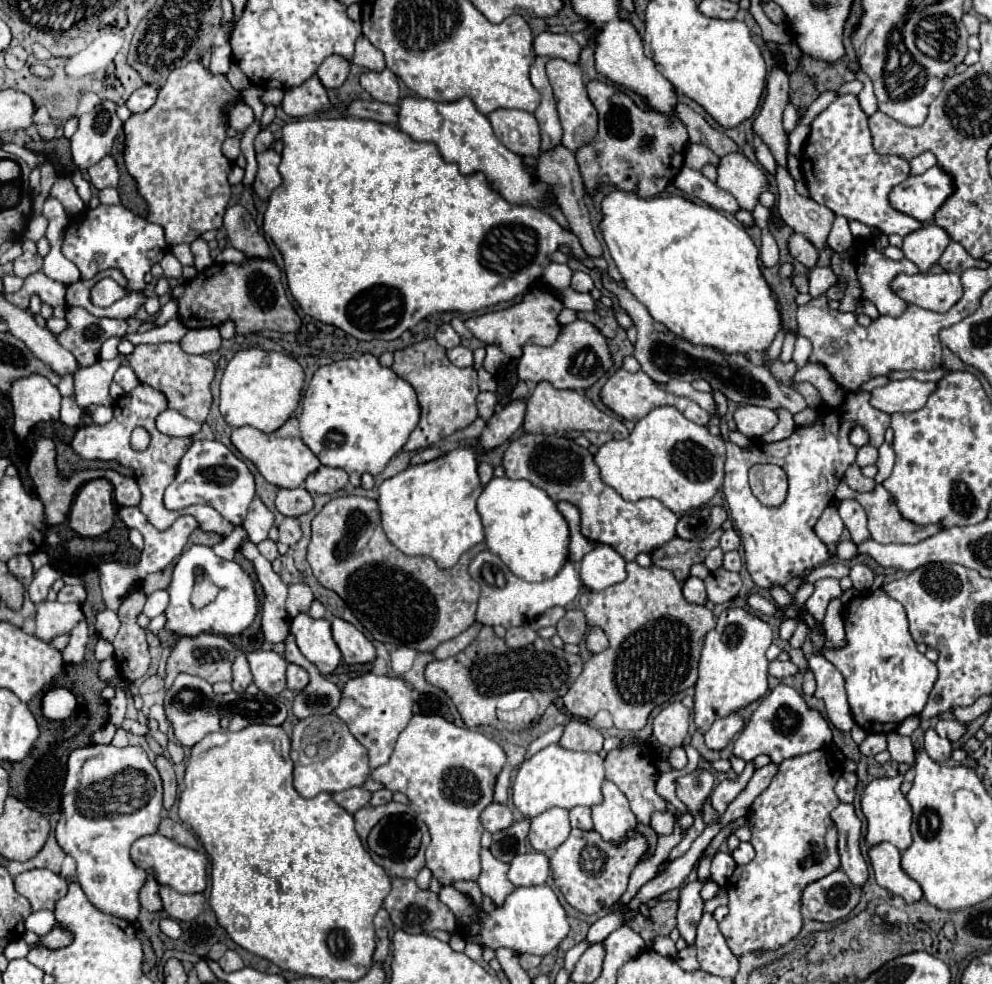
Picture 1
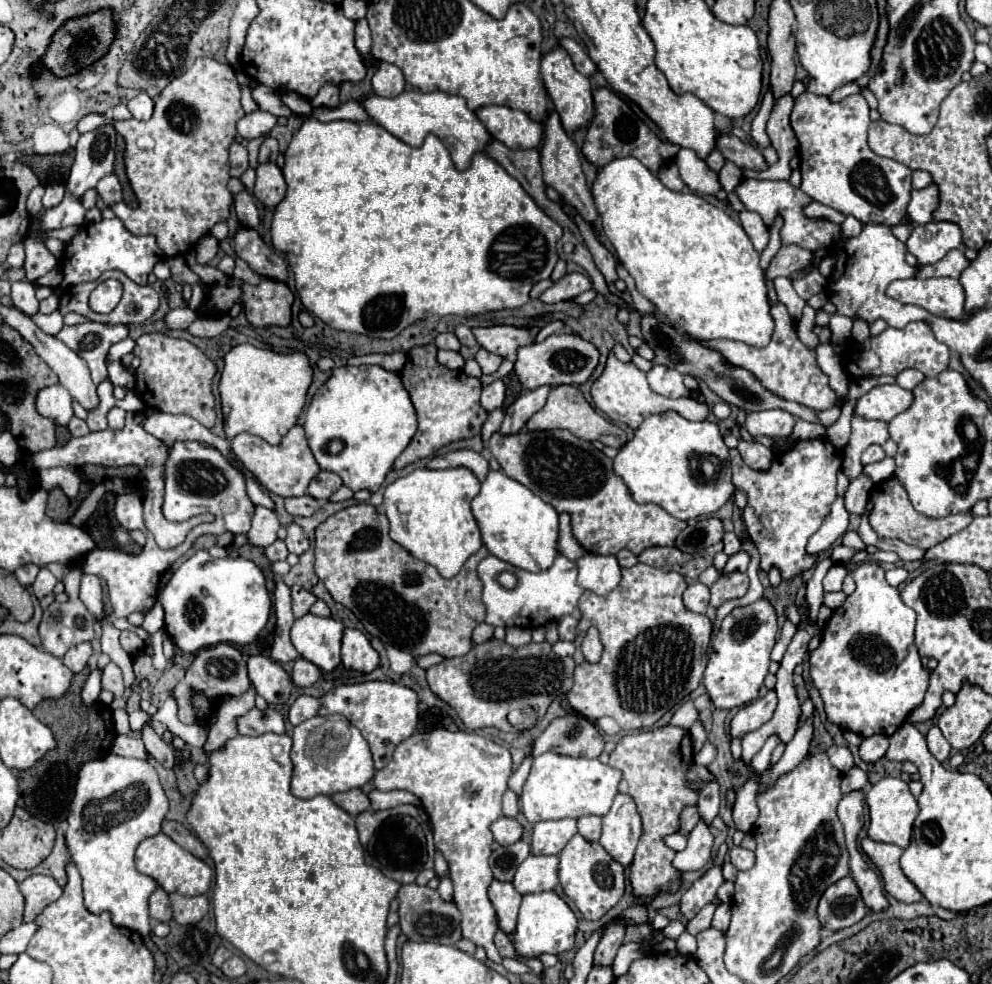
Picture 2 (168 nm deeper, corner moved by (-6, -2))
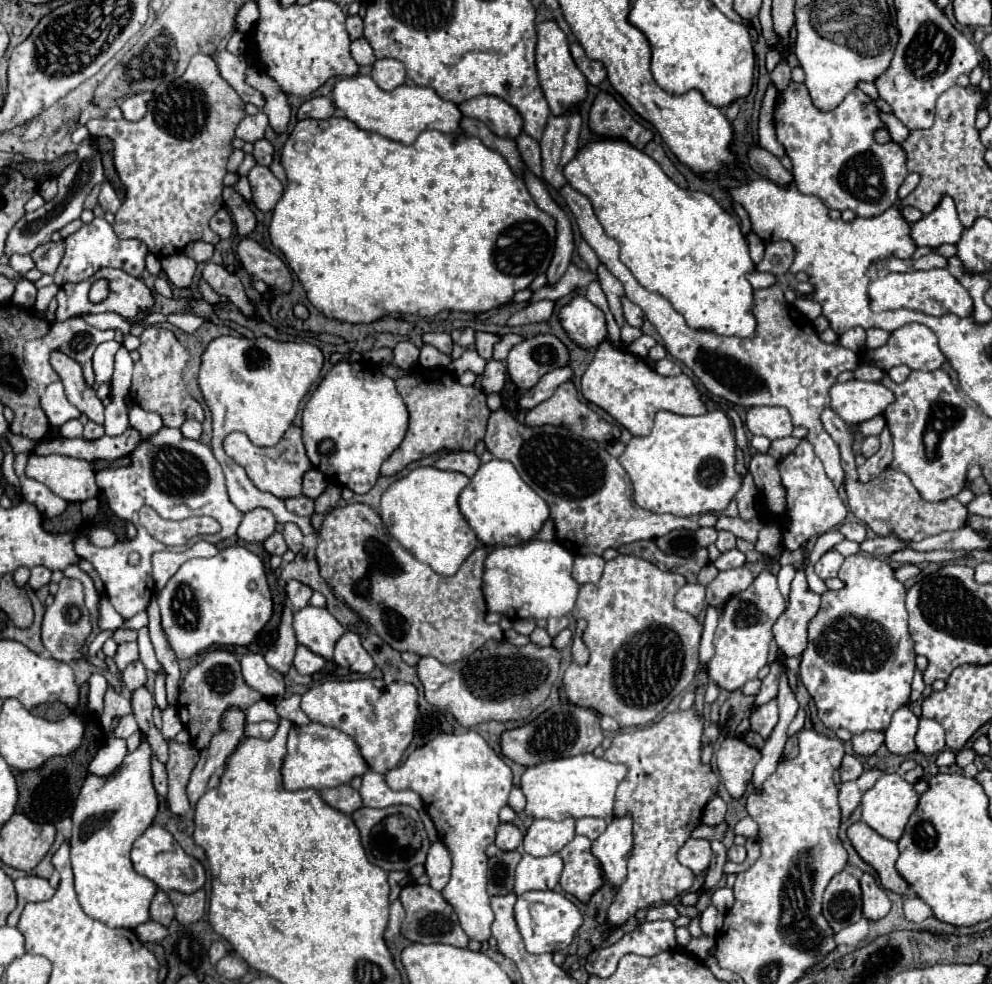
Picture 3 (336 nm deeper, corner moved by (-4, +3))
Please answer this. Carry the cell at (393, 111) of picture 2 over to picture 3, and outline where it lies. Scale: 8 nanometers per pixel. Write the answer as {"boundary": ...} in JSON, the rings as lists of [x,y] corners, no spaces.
{"boundary":[[[353,75],[339,79],[333,89],[335,107],[343,109],[347,119],[357,123],[361,129],[375,131],[387,139],[411,145],[423,129],[437,129],[447,135],[459,137],[463,133],[461,119],[463,113],[453,101],[445,101],[437,95],[433,87],[401,85],[395,91],[383,91],[367,75]]]}

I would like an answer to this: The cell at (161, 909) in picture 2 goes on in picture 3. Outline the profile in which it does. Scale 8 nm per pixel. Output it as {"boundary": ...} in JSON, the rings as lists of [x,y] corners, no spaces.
{"boundary":[[[157,889],[155,897],[151,901],[151,919],[165,927],[169,927],[169,923],[173,921],[173,905],[171,905],[167,893],[161,889]]]}

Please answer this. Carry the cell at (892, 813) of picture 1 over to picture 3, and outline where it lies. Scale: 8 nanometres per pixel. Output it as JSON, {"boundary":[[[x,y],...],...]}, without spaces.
{"boundary":[[[885,773],[885,775],[881,775],[881,779],[861,799],[863,821],[873,831],[881,833],[883,837],[889,837],[891,841],[899,841],[903,831],[905,831],[905,825],[907,825],[911,813],[917,809],[917,801],[919,801],[919,795],[915,793],[911,783],[907,783],[897,773]]]}

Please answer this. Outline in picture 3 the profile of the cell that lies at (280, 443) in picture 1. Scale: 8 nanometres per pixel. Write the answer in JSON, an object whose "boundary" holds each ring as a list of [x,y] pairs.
{"boundary":[[[291,425],[285,431],[285,435],[281,437],[281,441],[273,447],[257,447],[249,441],[249,437],[245,433],[227,435],[223,447],[225,447],[225,453],[247,471],[249,479],[255,483],[257,489],[273,493],[279,499],[299,497],[303,475],[313,467],[307,453],[305,453],[305,445],[303,445],[303,439],[301,439],[301,429],[295,427],[295,425]]]}

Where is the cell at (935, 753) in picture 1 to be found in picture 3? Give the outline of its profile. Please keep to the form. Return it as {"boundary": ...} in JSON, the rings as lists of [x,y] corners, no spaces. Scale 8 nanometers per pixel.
{"boundary":[[[923,717],[919,721],[919,731],[915,735],[915,743],[917,743],[919,753],[935,755],[945,749],[945,731],[937,721]]]}

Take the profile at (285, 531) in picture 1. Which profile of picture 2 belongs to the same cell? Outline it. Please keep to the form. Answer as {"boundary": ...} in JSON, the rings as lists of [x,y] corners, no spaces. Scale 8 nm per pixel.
{"boundary":[[[289,524],[289,526],[287,526],[285,544],[287,544],[289,552],[293,552],[293,554],[303,554],[303,552],[309,548],[309,538],[305,536],[305,532],[303,532],[301,526]]]}

